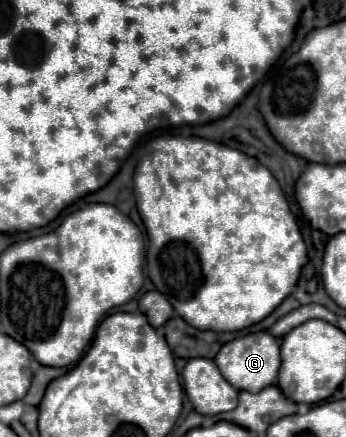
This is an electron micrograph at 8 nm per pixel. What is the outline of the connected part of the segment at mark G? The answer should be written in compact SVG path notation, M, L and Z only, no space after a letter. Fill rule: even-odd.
M257 331L257 333L247 333L243 337L237 337L221 347L221 351L215 357L215 363L219 365L219 371L235 389L239 391L251 391L257 393L265 389L267 385L273 385L277 381L277 373L281 367L281 357L279 357L279 341L271 337L267 331Z

